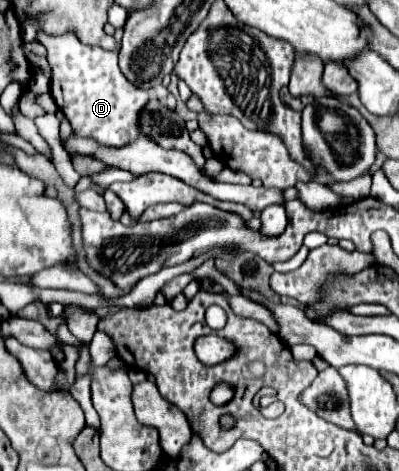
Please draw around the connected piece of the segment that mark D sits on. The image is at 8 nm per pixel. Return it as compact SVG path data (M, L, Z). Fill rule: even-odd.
M73 33L61 37L39 35L47 49L47 61L53 69L51 95L79 137L93 137L101 145L123 147L139 135L139 113L149 93L133 87L117 65L117 51L83 45Z

